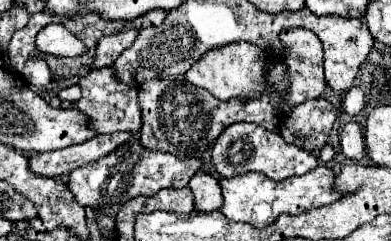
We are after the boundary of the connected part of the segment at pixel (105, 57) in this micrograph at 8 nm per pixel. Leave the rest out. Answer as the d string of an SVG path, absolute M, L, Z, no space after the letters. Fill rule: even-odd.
M122 30L122 32L118 32L118 34L100 38L98 44L96 44L94 60L88 64L88 70L112 66L114 60L134 42L136 36L138 36L138 32L134 32L134 30Z

